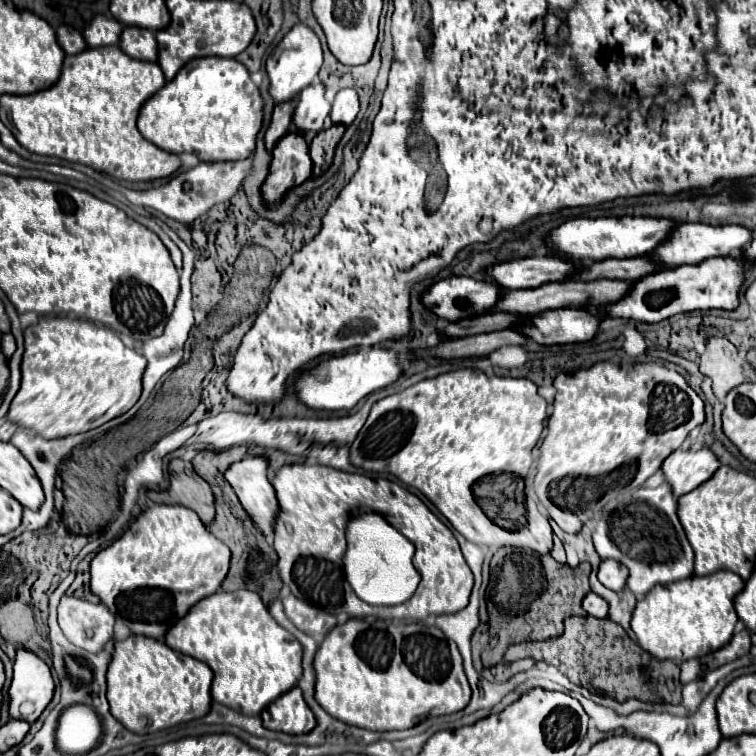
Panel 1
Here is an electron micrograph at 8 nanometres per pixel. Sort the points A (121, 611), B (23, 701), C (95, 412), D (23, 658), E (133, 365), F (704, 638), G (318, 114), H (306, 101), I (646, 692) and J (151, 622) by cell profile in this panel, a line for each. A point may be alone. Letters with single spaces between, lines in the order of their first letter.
A J
B D
C E
F
G H
I

